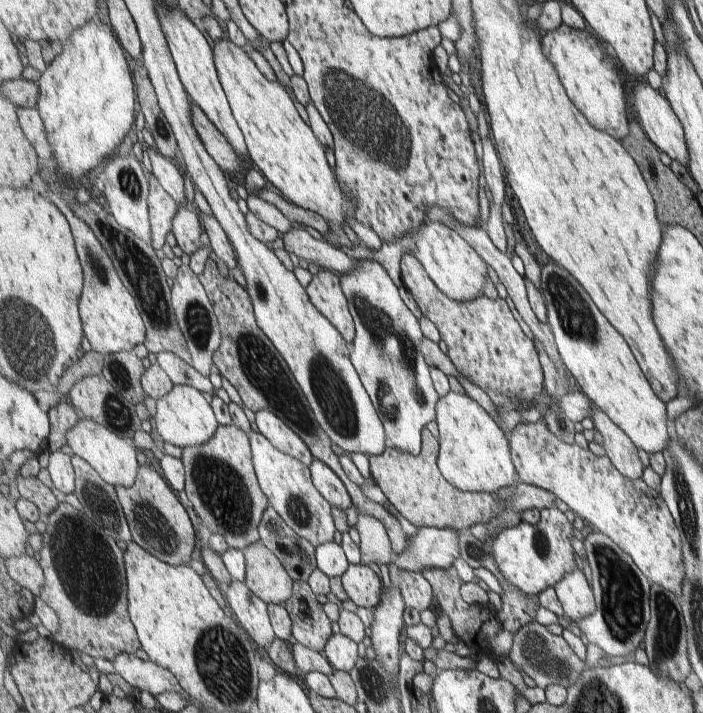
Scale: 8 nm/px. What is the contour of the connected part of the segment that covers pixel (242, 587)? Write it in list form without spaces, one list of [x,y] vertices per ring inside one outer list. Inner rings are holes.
[[[235,579],[230,585],[222,588],[234,616],[241,622],[241,626],[249,631],[250,637],[257,642],[259,647],[269,648],[278,636],[272,625],[268,603],[261,600],[247,586],[247,583]]]

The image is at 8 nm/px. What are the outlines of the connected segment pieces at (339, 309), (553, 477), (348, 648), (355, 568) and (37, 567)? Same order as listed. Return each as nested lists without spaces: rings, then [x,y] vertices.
[[[323,269],[314,274],[306,287],[313,304],[344,334],[353,346],[356,322],[350,309],[348,295],[344,293],[340,274]]]
[[[543,419],[534,424],[526,422],[517,425],[509,439],[519,482],[537,485],[554,492],[575,515],[580,516],[595,530],[604,532],[627,552],[652,584],[658,584],[671,590],[673,594],[681,598],[686,577],[683,542],[681,542],[682,531],[679,531],[676,518],[672,515],[672,511],[660,492],[647,486],[642,479],[634,481],[627,478],[607,455],[597,457],[589,449],[580,448],[576,443],[572,445],[561,440],[556,434],[553,434],[552,430],[549,430]]]
[[[338,631],[326,644],[324,654],[337,671],[351,672],[359,660],[359,644]]]
[[[349,565],[342,581],[351,601],[355,605],[374,609],[381,601],[385,592],[381,576],[365,565]]]
[[[25,554],[22,557],[9,557],[5,560],[13,580],[16,580],[22,587],[29,589],[35,597],[41,596],[46,585],[46,574],[36,557],[31,558]]]

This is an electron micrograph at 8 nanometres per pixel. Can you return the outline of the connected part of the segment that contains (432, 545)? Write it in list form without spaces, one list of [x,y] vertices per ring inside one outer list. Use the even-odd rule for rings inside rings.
[[[437,527],[419,528],[417,534],[412,536],[408,548],[401,554],[395,554],[389,569],[399,567],[410,571],[423,572],[425,569],[442,568],[450,569],[454,562],[461,558],[461,543],[459,531],[454,528],[438,529]]]

